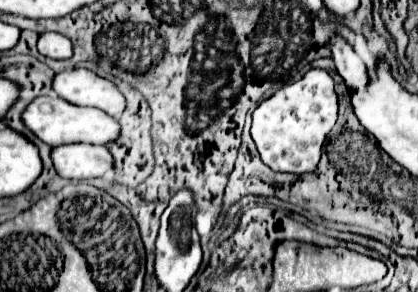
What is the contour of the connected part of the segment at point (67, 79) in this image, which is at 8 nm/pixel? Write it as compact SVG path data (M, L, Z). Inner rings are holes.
M74 68L56 74L54 92L70 104L94 106L116 118L120 118L126 108L126 98L118 86L88 68Z

